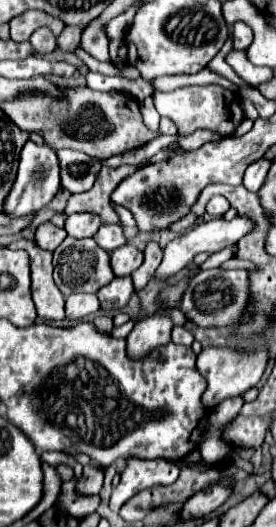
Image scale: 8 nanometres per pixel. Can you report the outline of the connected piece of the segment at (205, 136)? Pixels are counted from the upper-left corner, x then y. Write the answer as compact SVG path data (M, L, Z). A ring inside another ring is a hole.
M197 129L191 135L179 137L177 139L177 147L183 149L183 151L193 151L201 147L203 143L217 141L217 139L219 139L217 135L211 135L205 129Z

